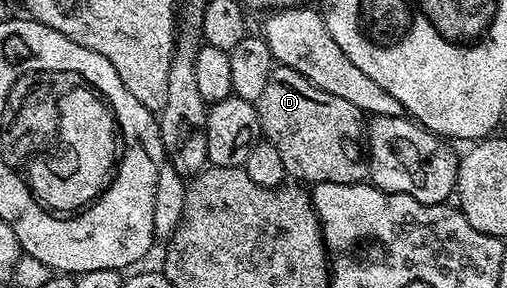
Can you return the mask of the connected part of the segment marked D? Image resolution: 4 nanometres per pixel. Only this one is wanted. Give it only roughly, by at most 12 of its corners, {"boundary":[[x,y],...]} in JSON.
{"boundary":[[277,65],[254,105],[300,184],[369,177],[366,115]]}

